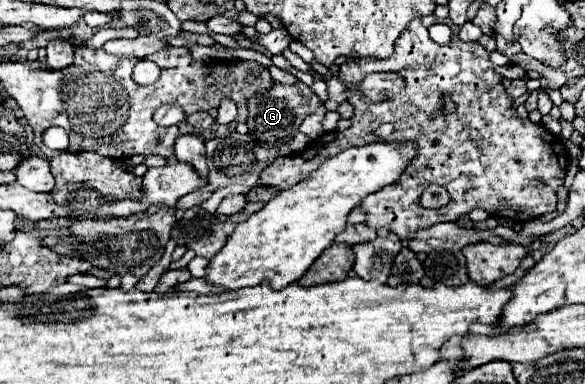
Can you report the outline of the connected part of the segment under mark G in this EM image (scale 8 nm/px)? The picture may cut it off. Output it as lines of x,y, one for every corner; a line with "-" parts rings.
273,81
273,85
265,93
255,93
247,99
249,115
247,115
247,127
249,135
261,143
265,149
277,149
293,141
295,133
299,131
299,125
303,119
321,105
321,99
305,85
305,83
293,83
293,85
281,85

